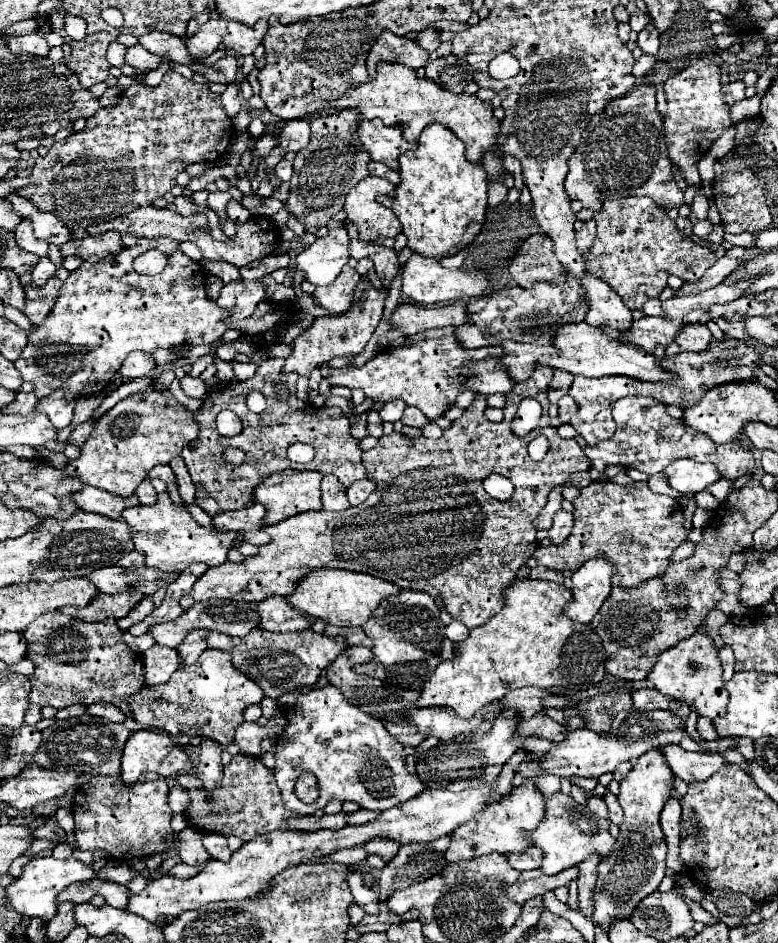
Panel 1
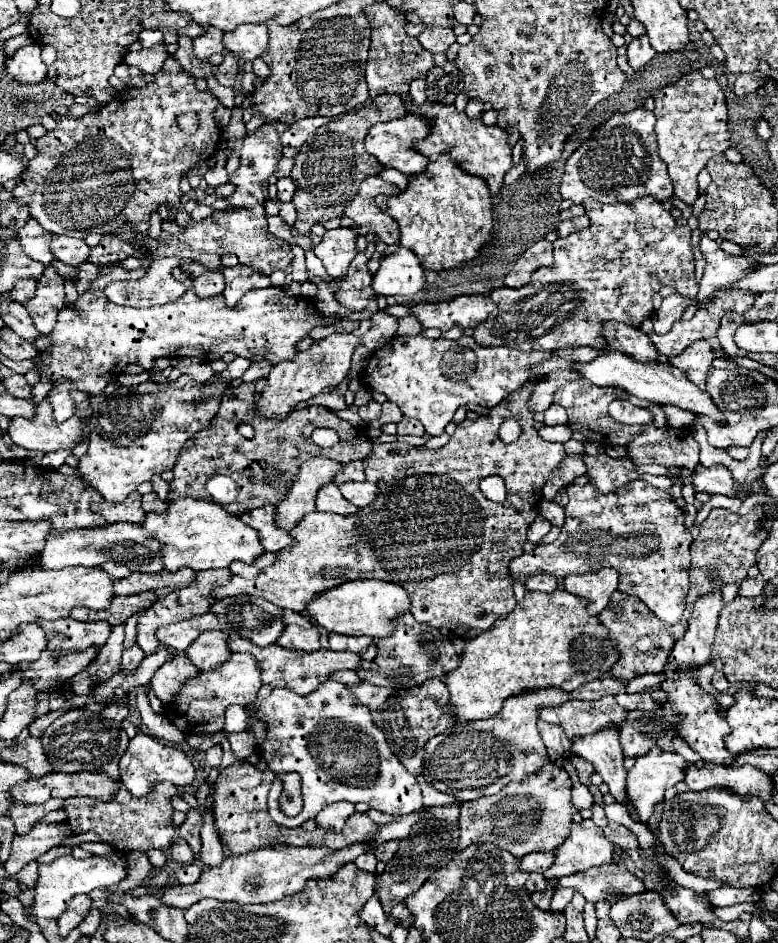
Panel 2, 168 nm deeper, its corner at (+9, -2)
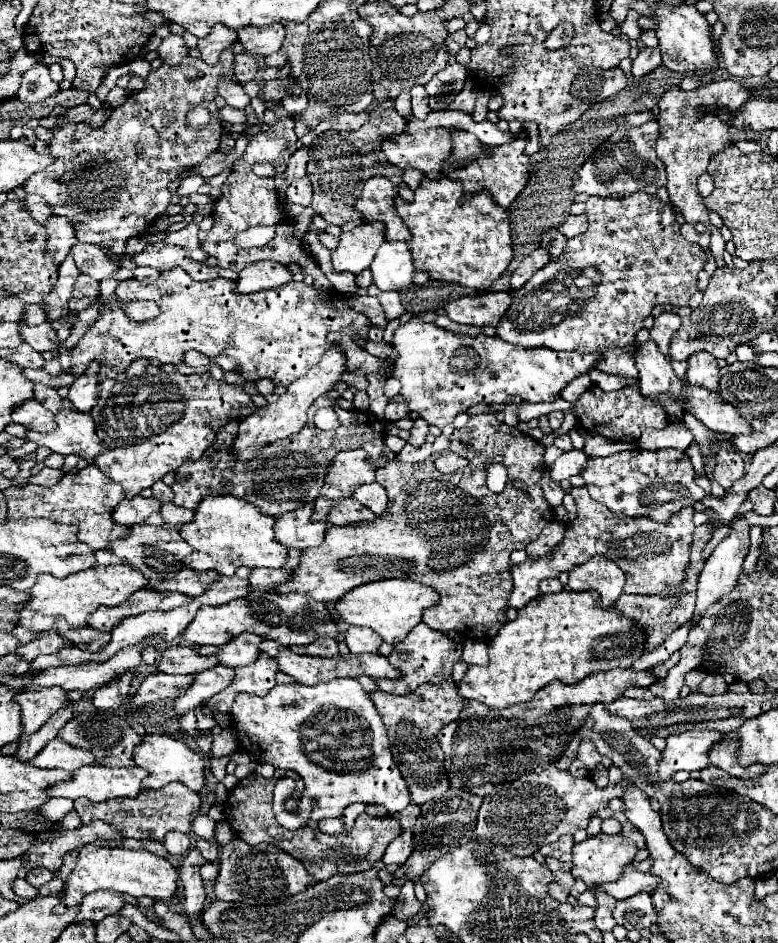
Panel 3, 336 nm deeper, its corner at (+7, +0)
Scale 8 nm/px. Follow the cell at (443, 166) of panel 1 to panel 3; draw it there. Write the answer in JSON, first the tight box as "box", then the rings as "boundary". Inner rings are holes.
{"box":[396,178,514,290],"boundary":[[[426,178],[416,190],[414,202],[396,200],[396,210],[412,234],[408,246],[414,268],[426,272],[432,280],[460,284],[472,290],[488,290],[514,258],[508,214],[494,204],[488,192],[468,200],[462,182]]]}

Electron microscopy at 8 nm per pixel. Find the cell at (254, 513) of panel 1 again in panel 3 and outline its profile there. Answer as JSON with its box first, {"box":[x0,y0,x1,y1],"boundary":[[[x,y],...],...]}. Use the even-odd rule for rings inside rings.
{"box":[276,504,328,548],"boundary":[[[306,504],[296,512],[282,514],[276,518],[276,540],[286,548],[312,548],[324,542],[328,522],[312,522],[314,506]]]}

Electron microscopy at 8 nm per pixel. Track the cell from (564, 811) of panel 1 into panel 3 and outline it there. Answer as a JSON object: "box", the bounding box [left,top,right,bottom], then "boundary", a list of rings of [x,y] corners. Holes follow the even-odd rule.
{"box":[572,834,638,886],"boundary":[[[598,834],[574,846],[572,850],[572,874],[584,880],[588,886],[616,882],[624,868],[632,864],[638,848],[634,842],[622,836]]]}

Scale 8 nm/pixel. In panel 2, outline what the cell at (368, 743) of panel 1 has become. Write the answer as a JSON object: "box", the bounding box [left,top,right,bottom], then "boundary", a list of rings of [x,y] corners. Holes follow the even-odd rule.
{"box":[246,680,422,828],"boundary":[[[328,680],[308,696],[274,688],[264,702],[252,700],[246,706],[250,710],[247,729],[256,734],[258,750],[268,768],[276,776],[290,770],[296,770],[302,776],[302,814],[288,818],[280,810],[278,798],[282,786],[268,796],[268,812],[278,826],[296,828],[308,818],[316,818],[324,806],[340,800],[352,804],[364,802],[386,814],[408,814],[422,806],[418,780],[388,748],[388,742],[374,726],[368,708],[362,706],[344,684]]]}

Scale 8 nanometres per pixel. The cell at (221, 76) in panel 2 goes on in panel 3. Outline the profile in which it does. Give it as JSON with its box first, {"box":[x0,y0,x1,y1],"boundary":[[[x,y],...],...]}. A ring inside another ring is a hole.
{"box":[234,54,260,84],"boundary":[[[236,54],[236,76],[234,76],[234,82],[238,84],[244,84],[252,78],[256,78],[260,66],[258,66],[258,60],[250,54]]]}

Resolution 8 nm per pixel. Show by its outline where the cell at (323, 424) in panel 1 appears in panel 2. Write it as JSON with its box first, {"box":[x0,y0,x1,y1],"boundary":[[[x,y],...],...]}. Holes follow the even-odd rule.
{"box":[168,384,372,514],"boundary":[[[240,384],[240,388],[236,390],[238,390],[238,396],[224,394],[220,402],[220,410],[212,418],[212,424],[196,432],[196,436],[190,436],[188,444],[184,444],[180,458],[176,460],[172,468],[174,480],[170,484],[168,500],[186,498],[186,496],[204,500],[208,498],[204,490],[206,480],[214,474],[224,474],[224,476],[230,476],[238,486],[238,496],[232,504],[226,506],[226,512],[244,514],[246,510],[252,510],[252,508],[260,508],[266,504],[278,504],[286,496],[288,486],[296,476],[298,464],[314,456],[326,456],[342,464],[342,470],[336,474],[336,480],[334,480],[334,484],[338,486],[346,480],[354,480],[354,482],[364,480],[362,458],[372,450],[372,442],[368,440],[362,428],[336,418],[328,408],[322,408],[322,406],[294,410],[284,420],[264,420],[264,416],[256,416],[254,384]],[[240,422],[246,422],[256,430],[254,438],[246,440],[238,434],[236,426]],[[314,428],[334,428],[340,436],[340,442],[328,448],[324,454],[324,450],[310,440],[310,434]]]}

